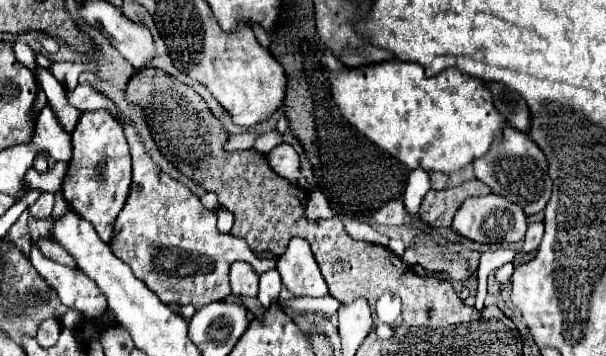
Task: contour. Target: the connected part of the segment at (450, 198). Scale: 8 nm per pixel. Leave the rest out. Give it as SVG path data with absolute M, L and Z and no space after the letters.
M476 178L448 190L428 190L422 200L418 216L434 228L442 228L442 226L448 228L462 200L470 196L486 196L486 194L490 194L490 188Z

